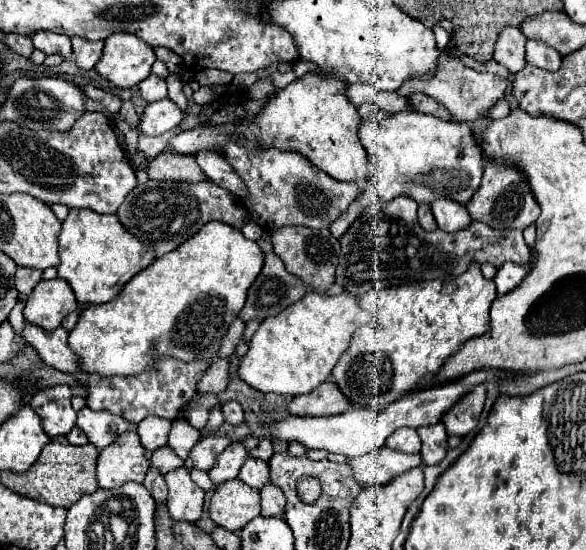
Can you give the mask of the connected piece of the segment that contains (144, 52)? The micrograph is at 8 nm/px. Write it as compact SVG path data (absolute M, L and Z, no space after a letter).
M113 33L105 41L103 57L97 61L95 71L113 85L131 89L149 77L155 59L153 49L133 33Z

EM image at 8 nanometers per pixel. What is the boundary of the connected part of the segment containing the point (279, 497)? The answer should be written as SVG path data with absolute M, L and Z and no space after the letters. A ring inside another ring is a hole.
M265 485L265 489L259 491L261 493L261 515L263 517L283 517L283 511L285 511L285 497L283 493L273 485Z

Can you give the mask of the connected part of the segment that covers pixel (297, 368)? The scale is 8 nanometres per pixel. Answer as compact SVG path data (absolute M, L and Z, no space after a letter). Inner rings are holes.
M307 293L277 317L265 319L249 341L249 351L241 359L239 377L259 389L297 397L325 383L339 357L349 349L349 339L357 327L371 323L371 315L359 307L349 293L327 295Z

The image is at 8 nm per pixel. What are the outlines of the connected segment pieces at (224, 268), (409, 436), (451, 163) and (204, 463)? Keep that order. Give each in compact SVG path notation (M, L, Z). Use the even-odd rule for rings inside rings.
M209 221L205 227L193 235L181 249L175 249L169 253L169 257L155 259L153 265L137 273L133 281L125 285L125 289L109 303L101 305L89 305L75 329L69 333L69 345L79 355L81 367L89 373L99 375L135 375L143 369L153 365L153 355L171 355L181 361L193 361L197 357L213 359L217 355L217 349L221 347L223 337L227 335L227 329L231 321L239 315L239 311L245 305L247 291L251 283L257 279L261 267L263 267L265 253L261 247L243 237L239 229L233 229L231 225L221 221Z
M397 429L397 433L393 433L389 437L387 447L395 449L395 451L403 451L403 453L419 453L421 439L419 439L417 431L413 431L413 429Z
M375 109L373 115L363 119L361 125L359 125L359 139L361 139L361 143L363 143L363 147L367 149L367 155L369 155L369 171L371 171L371 175L367 179L369 185L367 185L367 191L363 191L353 201L353 205L349 205L349 209L337 221L331 223L331 233L337 239L341 239L345 235L349 225L361 213L365 213L373 201L385 201L387 203L387 201L393 201L395 197L405 195L405 197L415 199L417 203L433 203L441 197L447 197L447 199L453 199L461 205L467 205L469 197L477 191L477 185L481 183L481 175L483 175L483 167L485 167L483 151L479 147L479 141L473 135L473 131L465 123L443 121L435 115L425 115L425 113L419 113L415 109L391 113L391 115L383 117L381 121L377 121L377 117L375 117L377 111L379 109Z
M209 435L209 437L203 437L195 443L195 447L191 449L191 459L195 461L195 467L197 469L203 469L203 471L209 471L219 453L225 451L227 447L231 445L231 439L229 437L223 437L223 435Z

